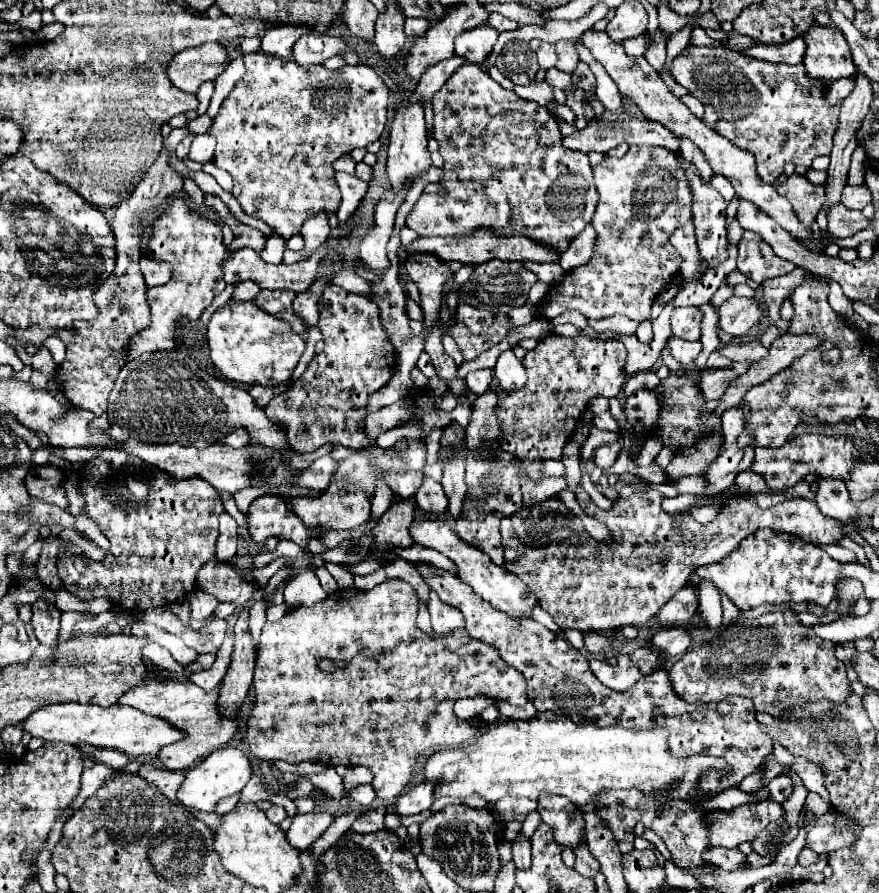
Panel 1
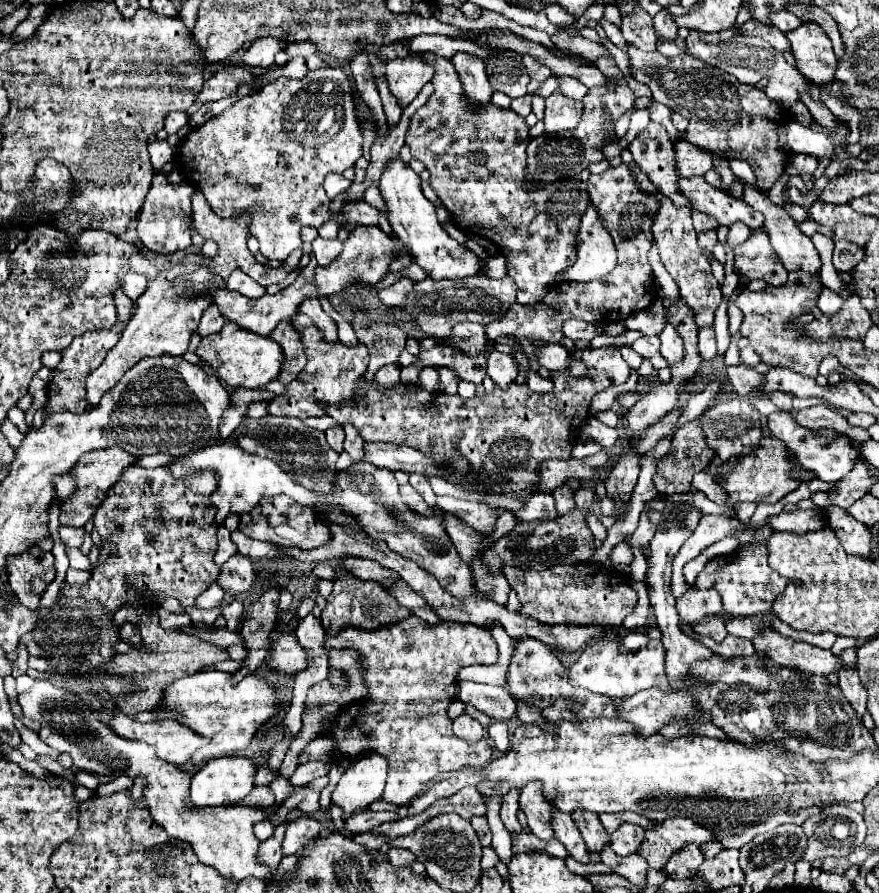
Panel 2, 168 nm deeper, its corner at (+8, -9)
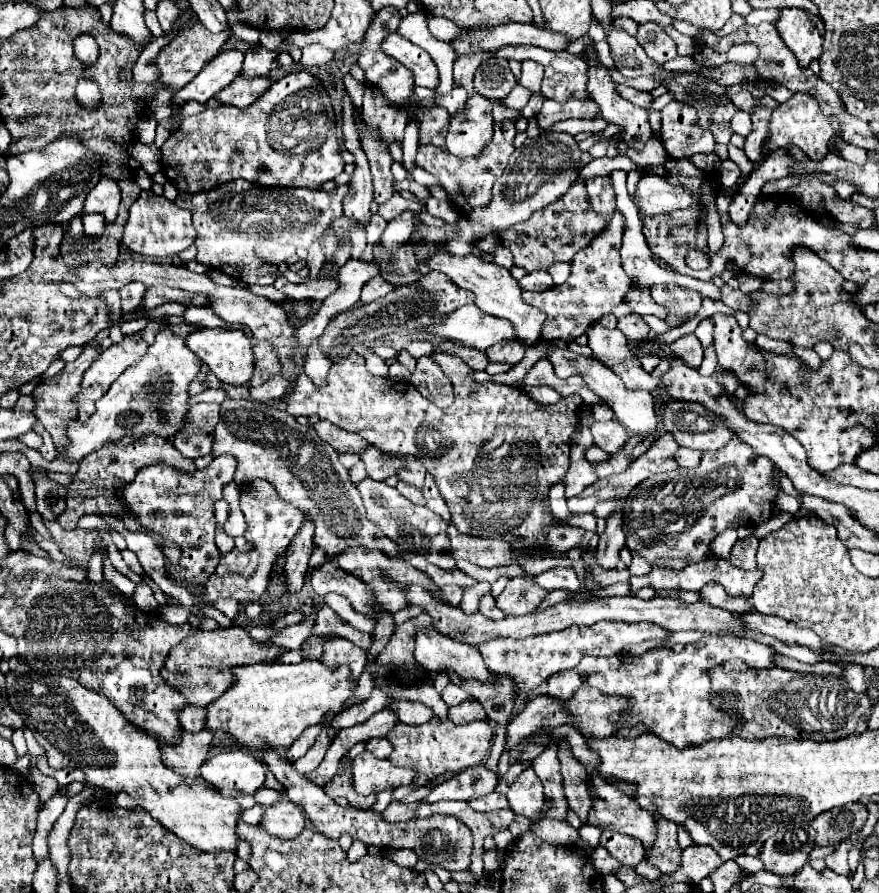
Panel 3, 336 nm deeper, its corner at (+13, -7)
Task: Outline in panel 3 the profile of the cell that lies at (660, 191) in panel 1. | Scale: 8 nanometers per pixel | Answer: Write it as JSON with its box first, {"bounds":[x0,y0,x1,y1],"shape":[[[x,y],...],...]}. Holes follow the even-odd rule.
{"bounds":[523,211,633,341],"shape":[[[615,211],[605,233],[601,233],[601,237],[595,237],[585,249],[581,249],[573,257],[571,275],[563,285],[555,285],[547,291],[523,291],[523,297],[529,305],[547,313],[547,321],[543,325],[543,337],[547,341],[575,341],[575,337],[583,335],[589,325],[597,323],[603,315],[611,313],[611,309],[625,299],[633,281],[623,271],[619,259],[623,231],[625,219],[621,213]]]}

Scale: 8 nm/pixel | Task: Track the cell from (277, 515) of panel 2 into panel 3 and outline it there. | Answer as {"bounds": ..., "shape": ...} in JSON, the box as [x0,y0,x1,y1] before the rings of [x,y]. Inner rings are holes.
{"bounds":[187,479,303,605],"shape":[[[255,479],[241,487],[241,509],[243,509],[245,523],[247,523],[245,539],[253,545],[253,549],[249,553],[231,551],[227,555],[221,555],[221,561],[215,573],[209,575],[207,583],[187,587],[187,591],[193,597],[197,597],[201,603],[213,605],[217,599],[225,599],[225,597],[237,599],[241,603],[261,599],[267,593],[267,585],[275,569],[277,557],[285,553],[293,535],[297,533],[297,529],[301,529],[303,513],[293,509],[293,505],[287,503],[285,499],[281,499],[275,487],[263,479]]]}

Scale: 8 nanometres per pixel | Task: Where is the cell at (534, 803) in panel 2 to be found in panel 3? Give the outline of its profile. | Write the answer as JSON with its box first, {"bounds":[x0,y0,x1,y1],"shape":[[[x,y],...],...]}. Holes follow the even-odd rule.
{"bounds":[507,767,543,819],"shape":[[[527,767],[509,787],[507,791],[507,799],[511,809],[517,815],[525,815],[529,819],[537,819],[539,811],[543,807],[543,785],[541,781],[537,781],[537,775],[533,773],[531,767]]]}

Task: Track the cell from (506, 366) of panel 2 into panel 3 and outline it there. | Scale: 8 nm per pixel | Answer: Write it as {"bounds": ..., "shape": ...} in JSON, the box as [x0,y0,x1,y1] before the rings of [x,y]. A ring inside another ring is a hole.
{"bounds":[487,341,525,365],"shape":[[[507,341],[507,343],[497,343],[487,349],[489,361],[507,361],[511,365],[517,365],[525,355],[525,345],[521,341]]]}

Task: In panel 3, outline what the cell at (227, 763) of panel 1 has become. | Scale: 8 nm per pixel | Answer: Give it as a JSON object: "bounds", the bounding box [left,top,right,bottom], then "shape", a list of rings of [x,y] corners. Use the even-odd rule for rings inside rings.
{"bounds":[201,749,265,797],"shape":[[[227,749],[217,755],[213,755],[203,767],[201,767],[201,777],[225,797],[239,797],[239,795],[253,795],[259,787],[265,783],[265,769],[263,763],[257,761],[251,753],[243,753],[241,749]]]}

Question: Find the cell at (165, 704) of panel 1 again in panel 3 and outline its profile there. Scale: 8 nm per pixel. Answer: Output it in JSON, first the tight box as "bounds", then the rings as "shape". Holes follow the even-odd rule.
{"bounds":[205,659,357,749],"shape":[[[319,659],[301,663],[255,663],[235,669],[237,683],[207,707],[205,729],[213,731],[213,747],[245,745],[251,749],[287,749],[307,727],[325,715],[337,715],[357,689],[349,665],[329,667]],[[233,737],[233,741],[229,739]]]}

